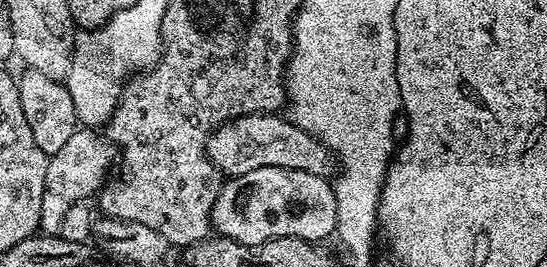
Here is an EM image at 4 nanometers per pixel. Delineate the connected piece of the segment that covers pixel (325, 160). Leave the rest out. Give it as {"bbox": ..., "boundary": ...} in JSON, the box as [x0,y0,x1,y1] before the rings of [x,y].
{"bbox":[207,112,335,178],"boundary":[[[252,112],[250,116],[237,116],[228,120],[213,131],[207,151],[213,164],[229,178],[245,176],[251,170],[259,170],[263,166],[303,170],[326,178],[332,177],[335,172],[333,153],[321,141],[308,136],[281,114]]]}

